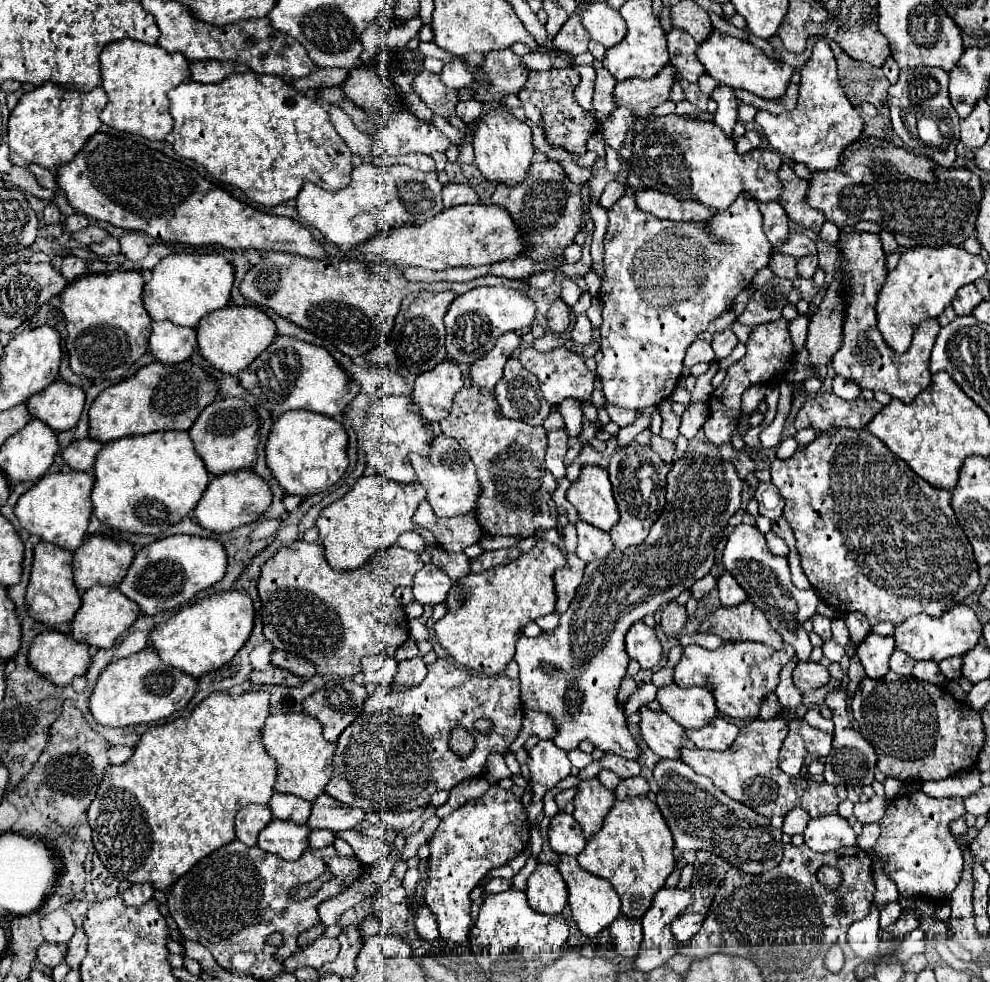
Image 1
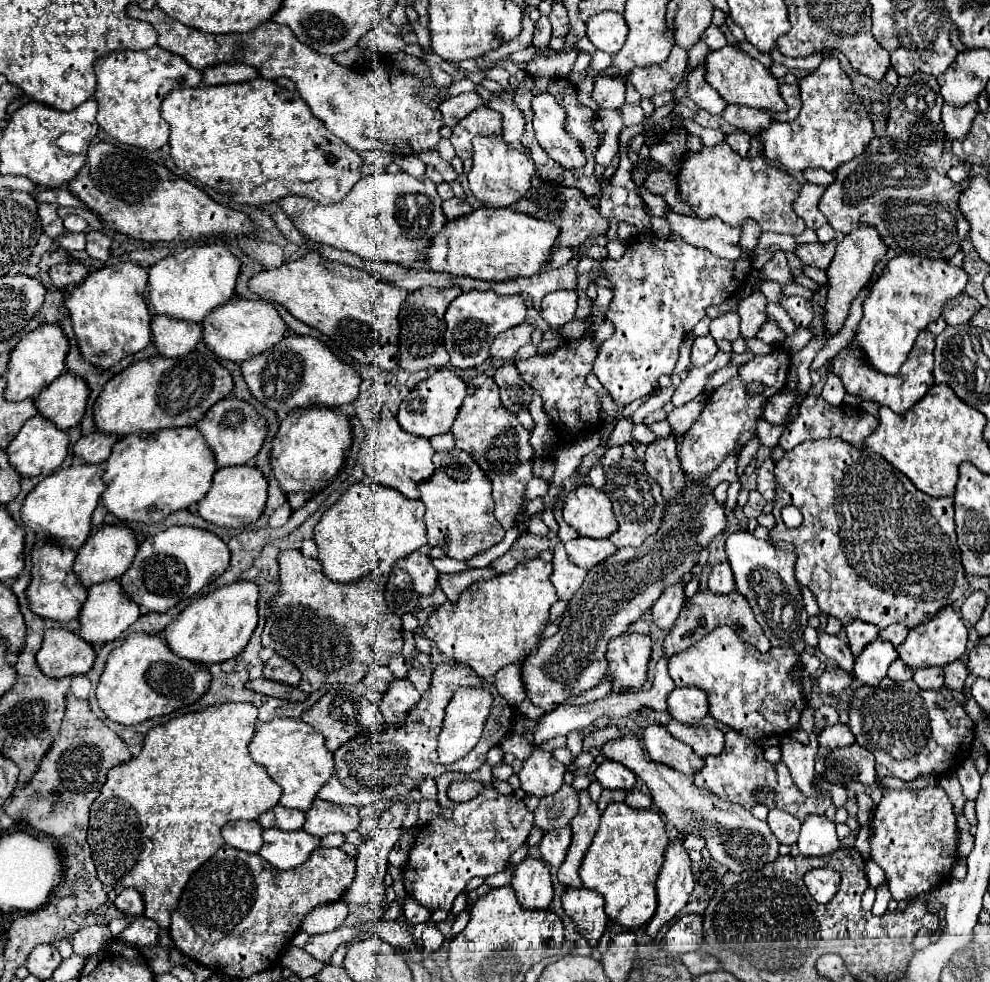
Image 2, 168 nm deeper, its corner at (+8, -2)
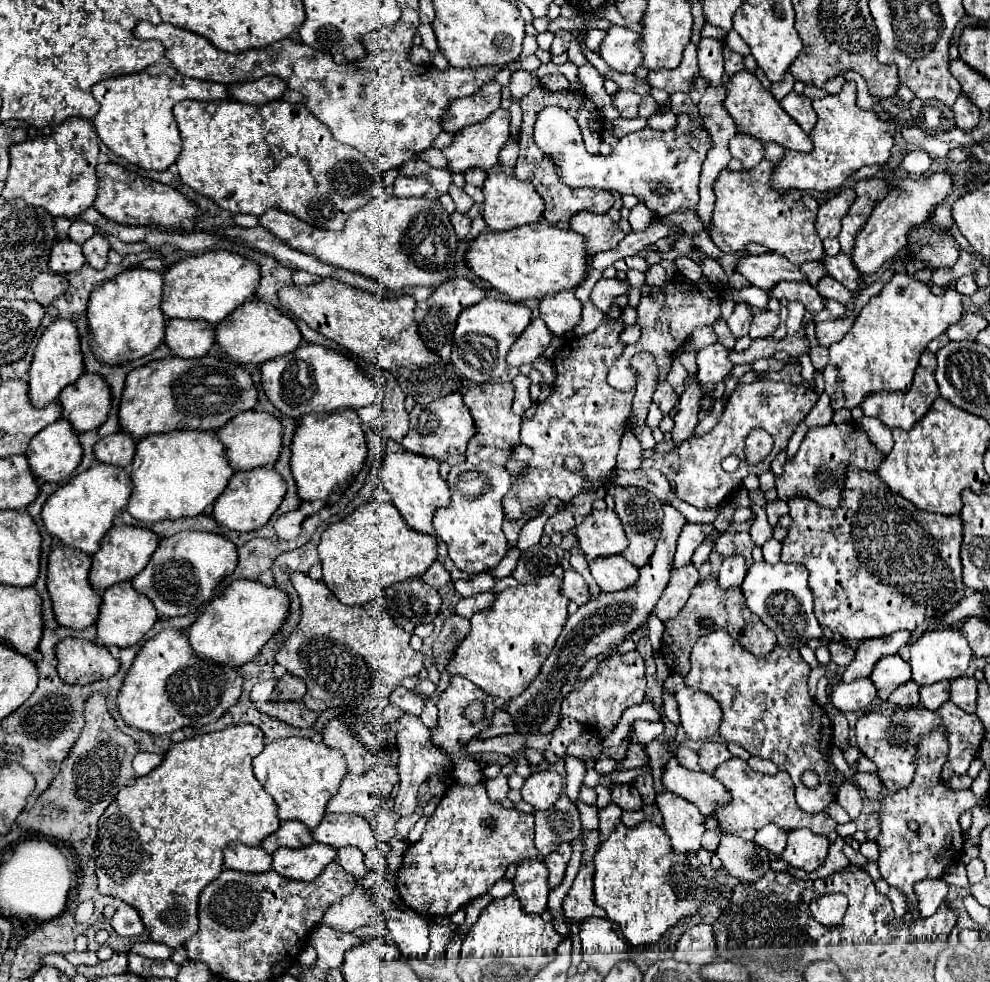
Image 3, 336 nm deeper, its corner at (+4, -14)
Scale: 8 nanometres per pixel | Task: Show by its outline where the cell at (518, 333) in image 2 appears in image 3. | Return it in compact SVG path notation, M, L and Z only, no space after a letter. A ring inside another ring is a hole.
M533 318L531 324L525 328L525 332L517 338L513 348L509 350L507 366L531 364L537 356L545 352L551 340L553 340L553 334L547 330L545 322L541 318Z

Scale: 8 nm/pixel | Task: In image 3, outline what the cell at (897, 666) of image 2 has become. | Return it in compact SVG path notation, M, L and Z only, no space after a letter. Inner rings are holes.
M915 682L903 684L901 688L897 688L897 690L889 696L889 702L895 704L897 708L901 708L901 710L919 706L919 684L915 684Z

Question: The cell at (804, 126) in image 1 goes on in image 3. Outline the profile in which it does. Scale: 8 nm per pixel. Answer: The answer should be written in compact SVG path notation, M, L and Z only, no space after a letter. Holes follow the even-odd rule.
M847 82L839 94L829 94L821 100L815 100L813 108L819 118L813 132L809 134L815 148L811 154L785 152L783 162L779 164L779 168L775 168L773 188L777 188L779 192L839 190L843 182L859 168L871 164L885 164L889 160L891 148L895 144L893 136L897 126L889 120L879 120L875 112L859 108L855 104L855 84Z

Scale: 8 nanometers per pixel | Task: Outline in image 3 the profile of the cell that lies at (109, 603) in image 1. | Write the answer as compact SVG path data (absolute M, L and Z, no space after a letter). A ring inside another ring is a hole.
M121 582L105 590L103 594L103 604L97 620L97 644L101 646L119 646L127 648L137 644L145 632L157 622L157 610L153 602L145 596L139 594L131 582Z

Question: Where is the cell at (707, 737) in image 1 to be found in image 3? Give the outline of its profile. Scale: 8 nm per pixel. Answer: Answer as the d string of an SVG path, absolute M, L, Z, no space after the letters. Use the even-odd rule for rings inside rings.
M705 742L699 750L699 766L707 774L713 774L717 766L727 762L729 758L731 758L731 752L723 742Z

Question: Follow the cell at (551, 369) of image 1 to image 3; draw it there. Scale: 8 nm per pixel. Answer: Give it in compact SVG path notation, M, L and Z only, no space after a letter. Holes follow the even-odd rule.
M613 304L611 310L605 316L607 316L607 320L601 322L593 332L587 334L587 336L574 338L566 342L556 353L555 372L557 372L557 380L555 380L555 388L551 390L547 400L539 404L537 414L533 418L527 418L527 420L521 422L521 442L533 450L533 456L525 462L527 472L519 474L513 480L509 492L503 498L503 512L505 512L507 520L513 520L513 522L521 520L521 518L525 518L525 514L529 510L535 510L529 518L537 518L543 512L549 498L559 498L561 502L571 502L577 494L581 494L583 490L589 490L591 482L595 478L609 480L613 476L619 442L621 442L625 430L629 428L625 424L631 418L631 402L633 402L635 390L617 392L607 384L607 372L613 366L613 362L617 360L617 356L623 354L627 344L623 344L619 340L619 334L625 328L625 324L621 322L621 308L617 304ZM573 454L583 458L585 478L563 468L565 456L573 456Z

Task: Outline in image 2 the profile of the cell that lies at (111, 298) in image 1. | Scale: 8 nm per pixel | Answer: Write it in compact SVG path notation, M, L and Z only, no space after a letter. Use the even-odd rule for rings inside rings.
M125 262L93 270L83 284L65 298L81 356L99 370L109 370L123 358L143 350L151 342L151 314L145 304L147 268Z

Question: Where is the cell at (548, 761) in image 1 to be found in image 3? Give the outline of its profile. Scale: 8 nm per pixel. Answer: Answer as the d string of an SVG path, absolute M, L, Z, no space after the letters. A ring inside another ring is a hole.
M545 770L539 774L531 774L525 780L521 794L523 794L523 800L529 802L535 810L549 810L557 802L561 788L563 788L561 776L557 772Z

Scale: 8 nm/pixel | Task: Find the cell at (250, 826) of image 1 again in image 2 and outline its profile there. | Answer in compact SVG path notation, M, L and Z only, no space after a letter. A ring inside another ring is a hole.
M235 820L221 828L225 844L243 852L257 852L263 844L261 826L255 820Z

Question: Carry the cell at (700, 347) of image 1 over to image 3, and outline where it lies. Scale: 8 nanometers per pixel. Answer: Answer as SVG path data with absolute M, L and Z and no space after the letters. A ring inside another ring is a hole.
M715 342L697 352L699 366L699 382L701 384L719 384L733 370L733 362L729 360L729 348Z

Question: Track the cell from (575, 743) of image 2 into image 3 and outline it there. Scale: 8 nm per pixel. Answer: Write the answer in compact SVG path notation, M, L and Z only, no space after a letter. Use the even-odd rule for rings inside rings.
M567 796L559 798L551 810L535 812L535 848L539 856L547 856L561 842L571 842L579 832L579 810Z

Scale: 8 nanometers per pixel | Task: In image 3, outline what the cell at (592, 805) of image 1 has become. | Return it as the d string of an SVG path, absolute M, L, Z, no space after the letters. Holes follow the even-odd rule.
M589 832L585 834L585 852L583 852L583 864L579 868L579 874L569 890L569 894L563 900L563 914L567 922L581 924L587 918L607 918L605 912L601 912L599 906L595 906L593 896L593 854L597 852L599 834Z

